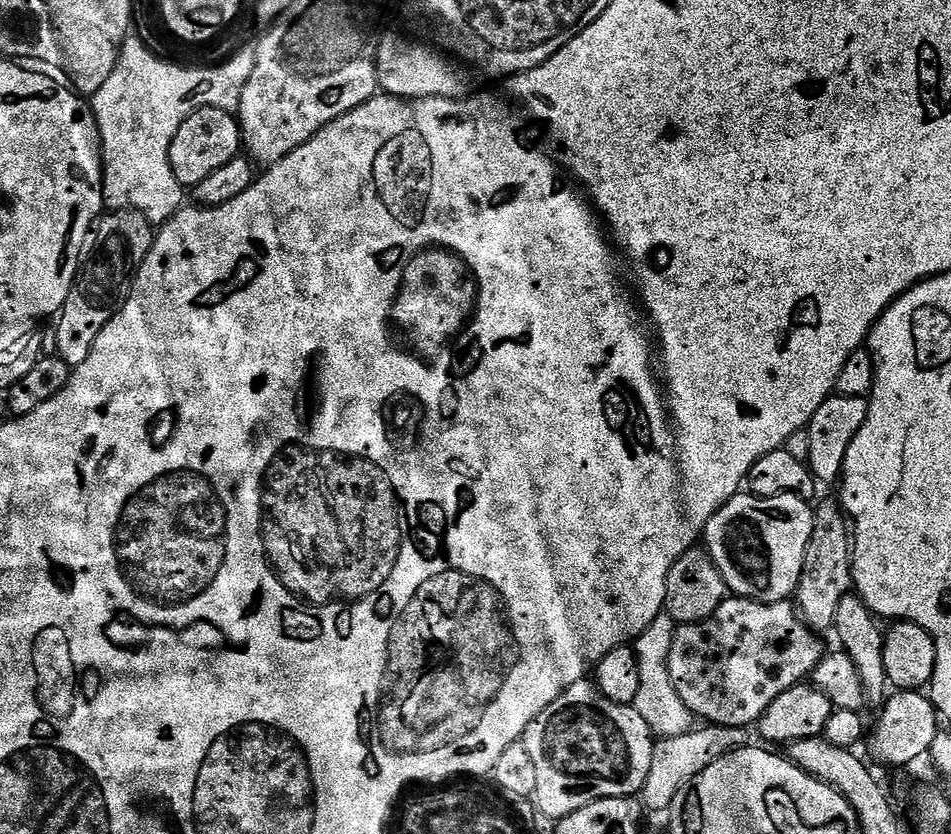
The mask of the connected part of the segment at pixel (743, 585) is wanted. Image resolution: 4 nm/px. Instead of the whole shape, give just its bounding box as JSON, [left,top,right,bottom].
[702,492,815,604]

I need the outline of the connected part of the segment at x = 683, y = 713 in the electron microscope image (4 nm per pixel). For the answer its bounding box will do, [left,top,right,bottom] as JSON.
[634,611,694,738]

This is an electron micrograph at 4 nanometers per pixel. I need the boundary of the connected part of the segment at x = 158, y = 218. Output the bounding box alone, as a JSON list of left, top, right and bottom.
[90,34,255,226]

